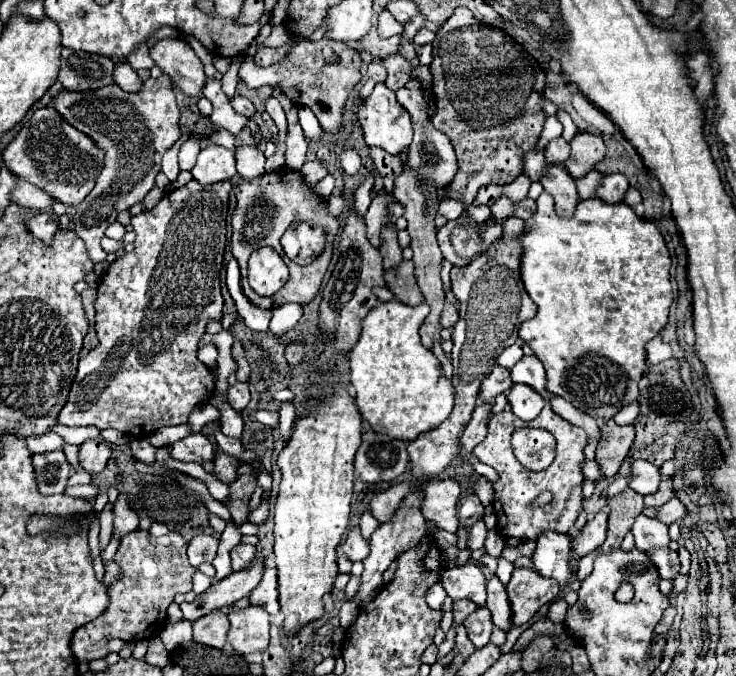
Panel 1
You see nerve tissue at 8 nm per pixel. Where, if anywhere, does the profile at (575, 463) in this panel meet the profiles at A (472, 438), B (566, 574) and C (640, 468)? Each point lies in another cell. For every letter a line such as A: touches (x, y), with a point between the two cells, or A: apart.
A: touches (484, 437)
B: touches (551, 530)
C: apart

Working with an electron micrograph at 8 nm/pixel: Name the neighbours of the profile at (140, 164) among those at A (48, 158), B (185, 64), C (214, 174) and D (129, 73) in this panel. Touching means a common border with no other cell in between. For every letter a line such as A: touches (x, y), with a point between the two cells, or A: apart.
A: touches (93, 141)
B: touches (170, 79)
C: apart
D: touches (126, 89)

